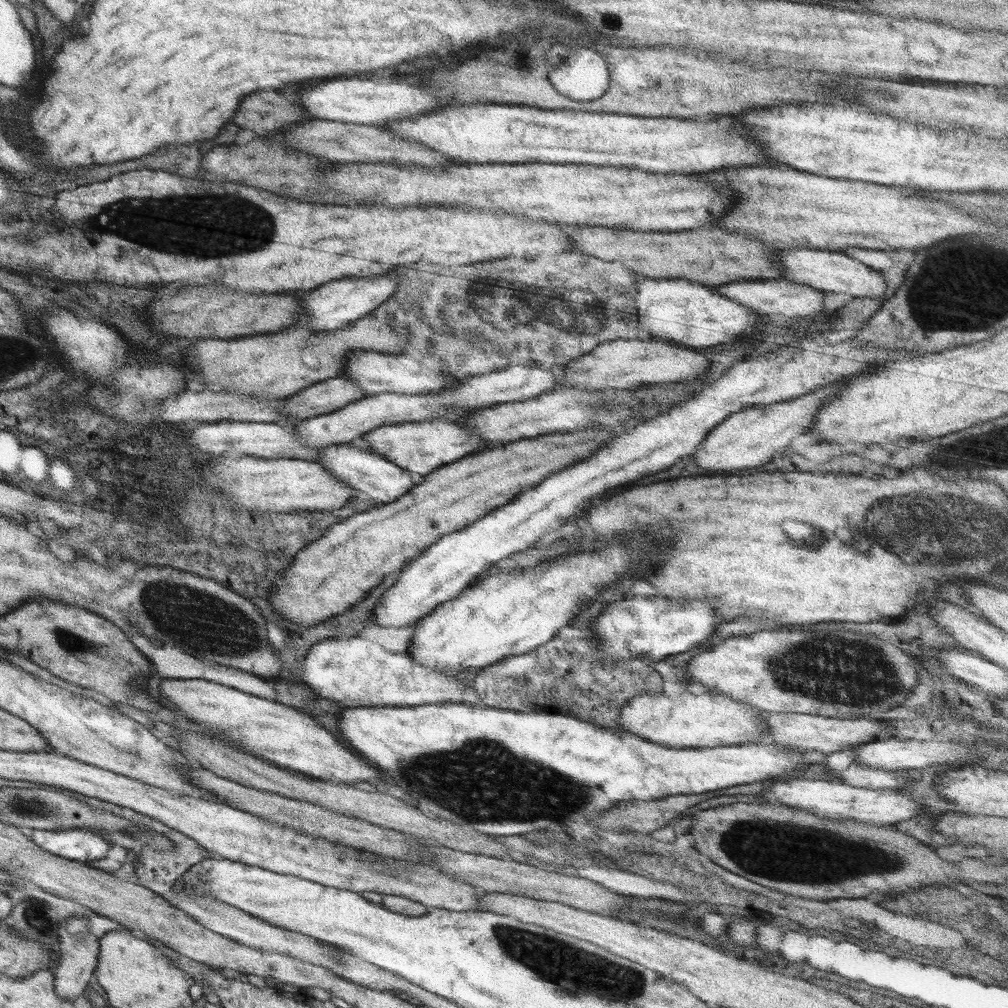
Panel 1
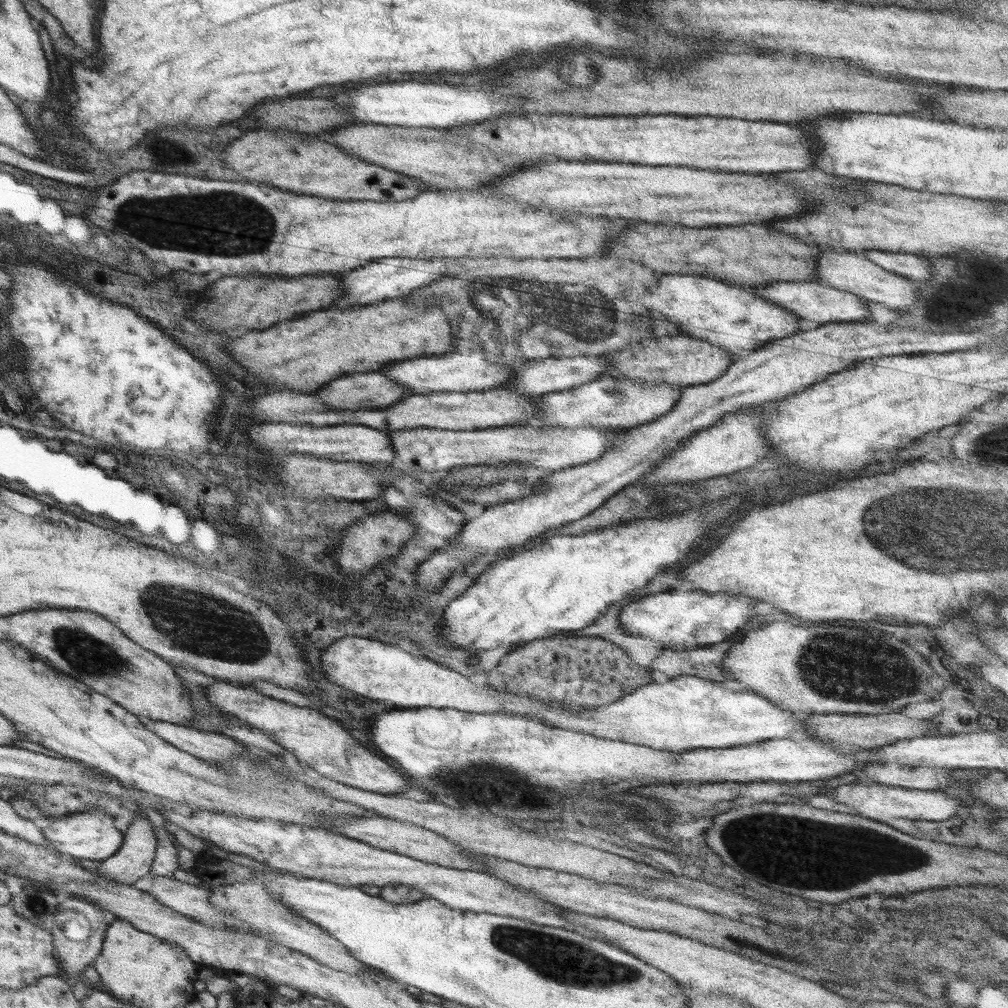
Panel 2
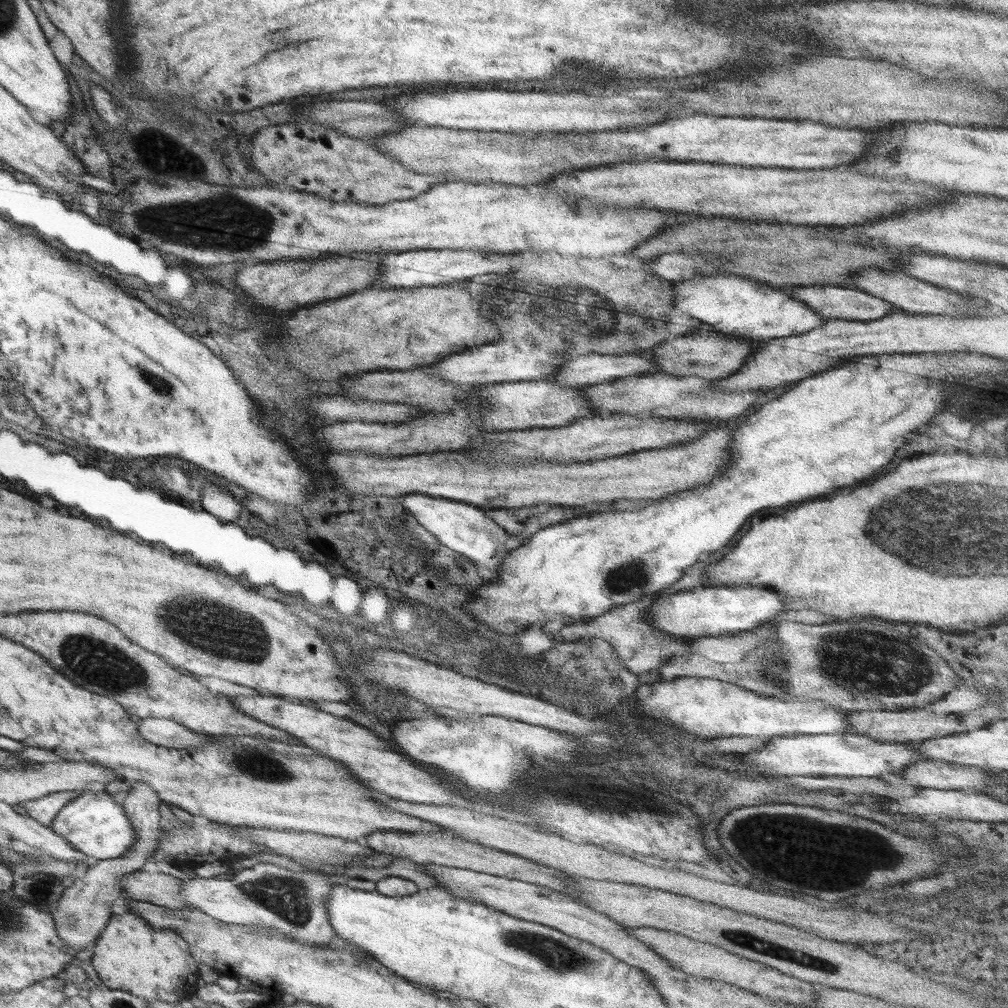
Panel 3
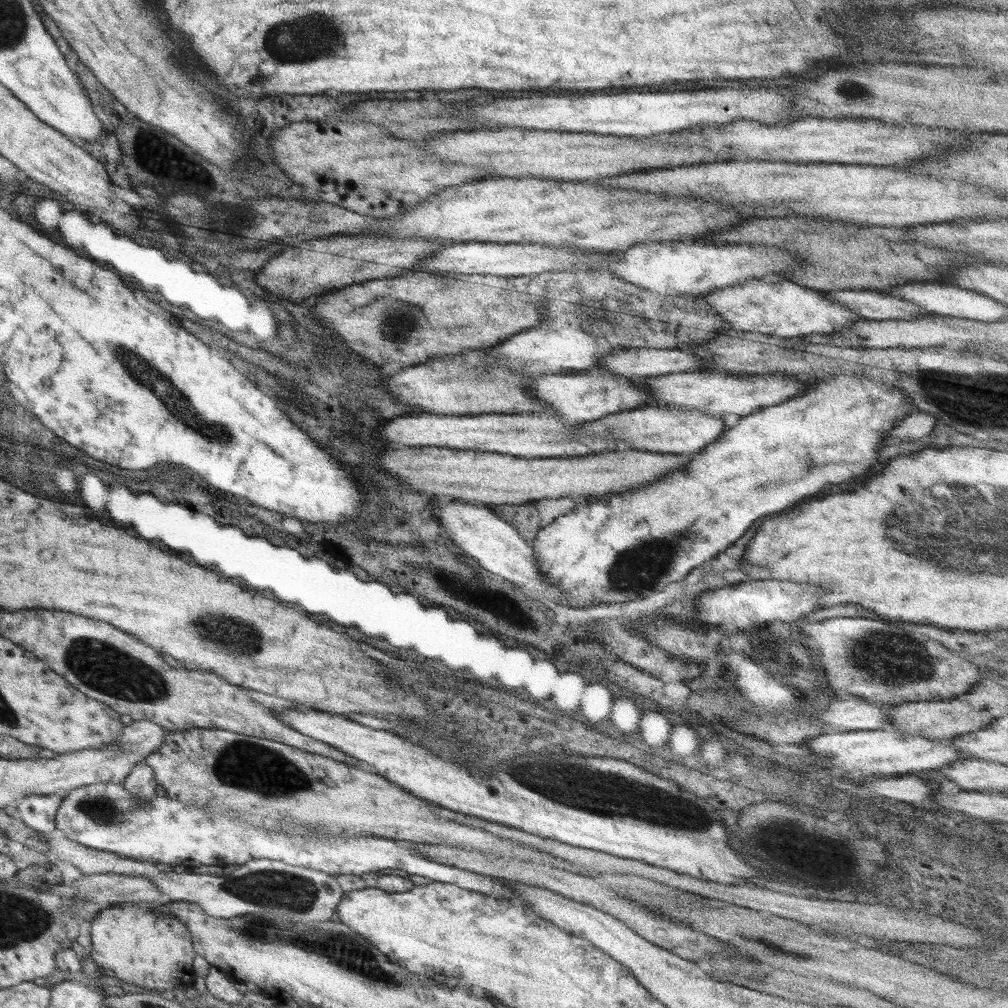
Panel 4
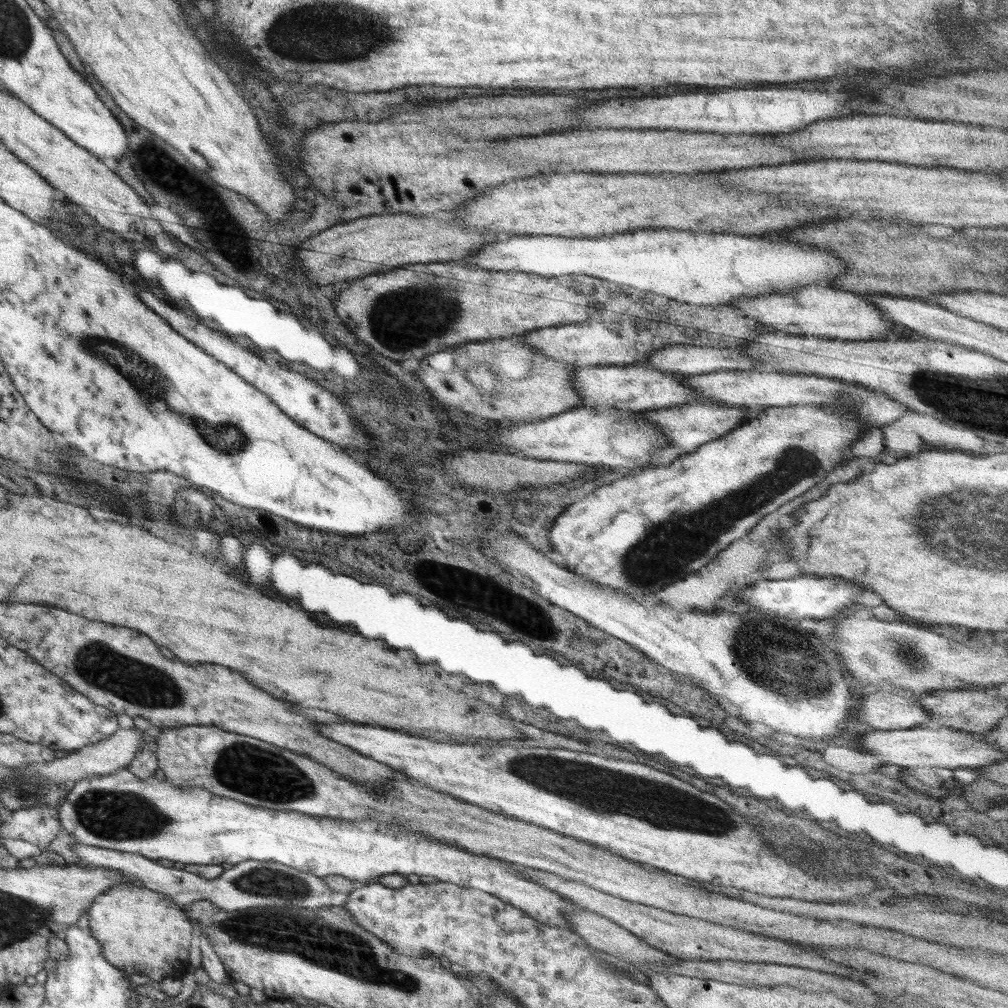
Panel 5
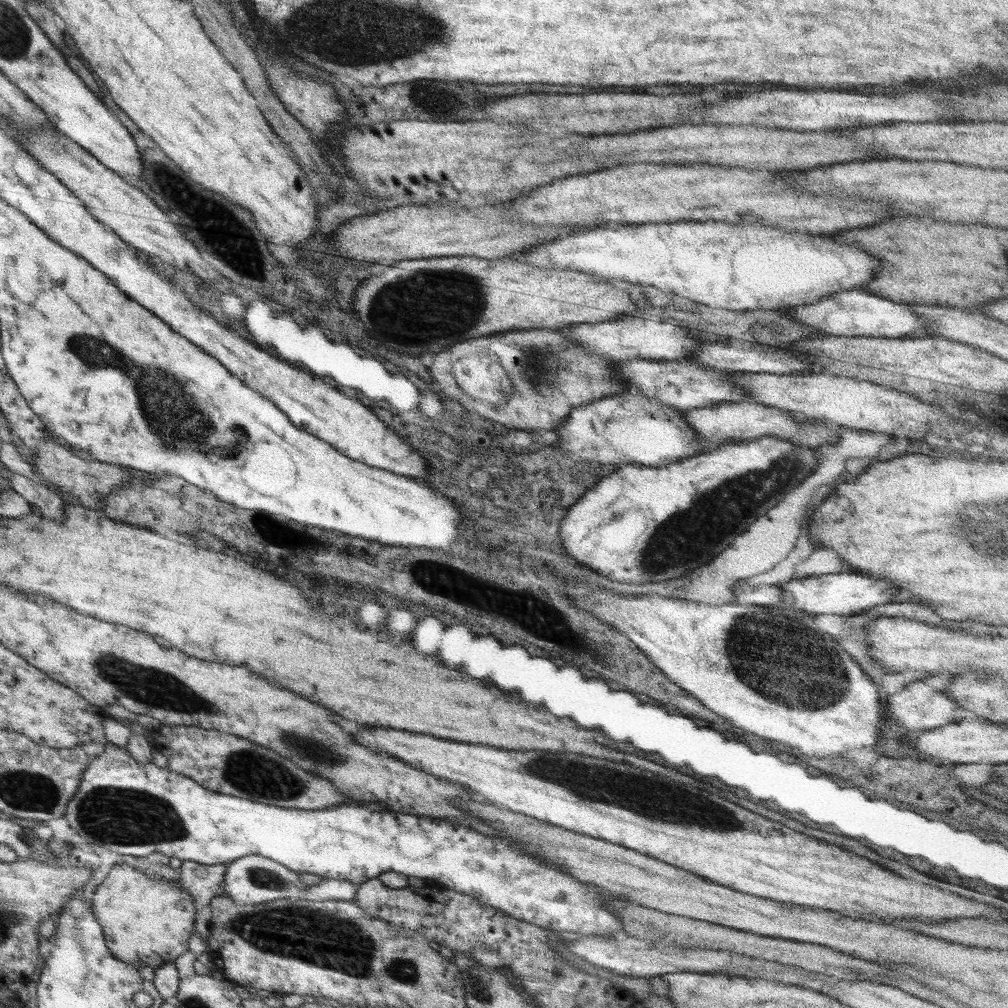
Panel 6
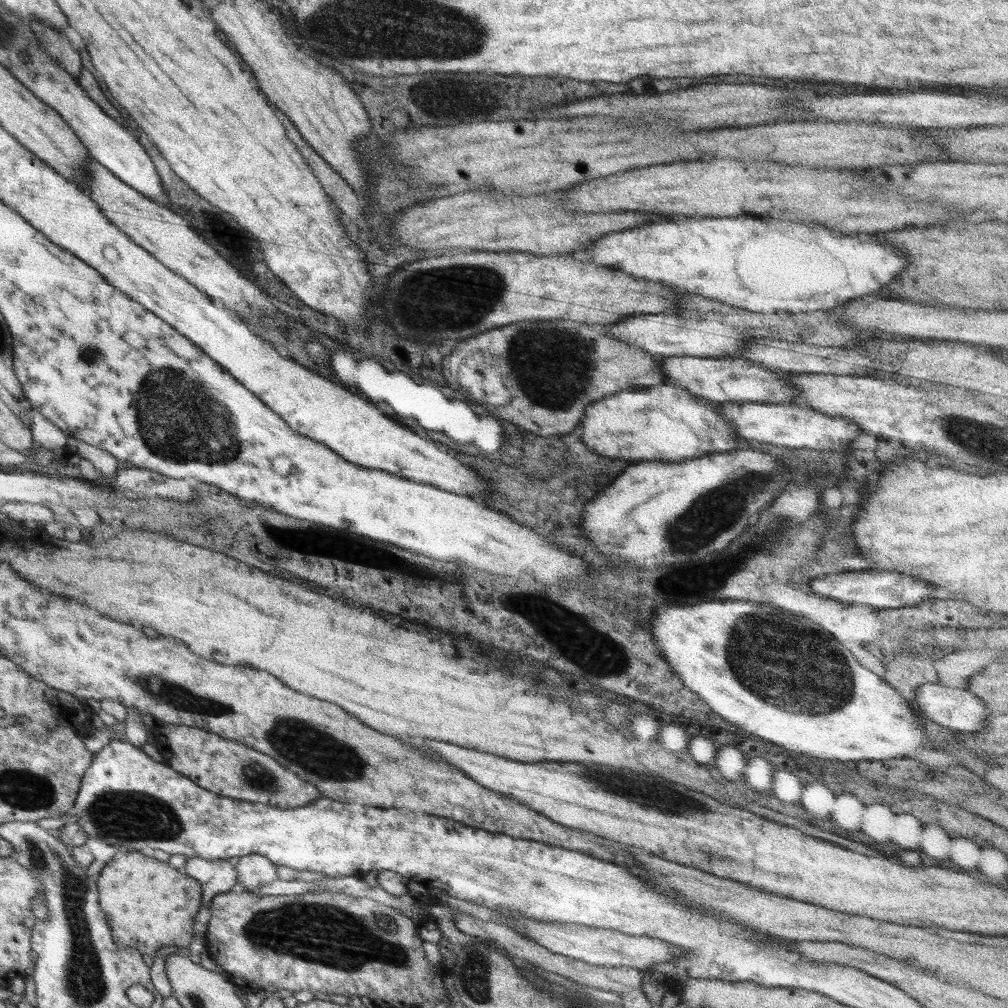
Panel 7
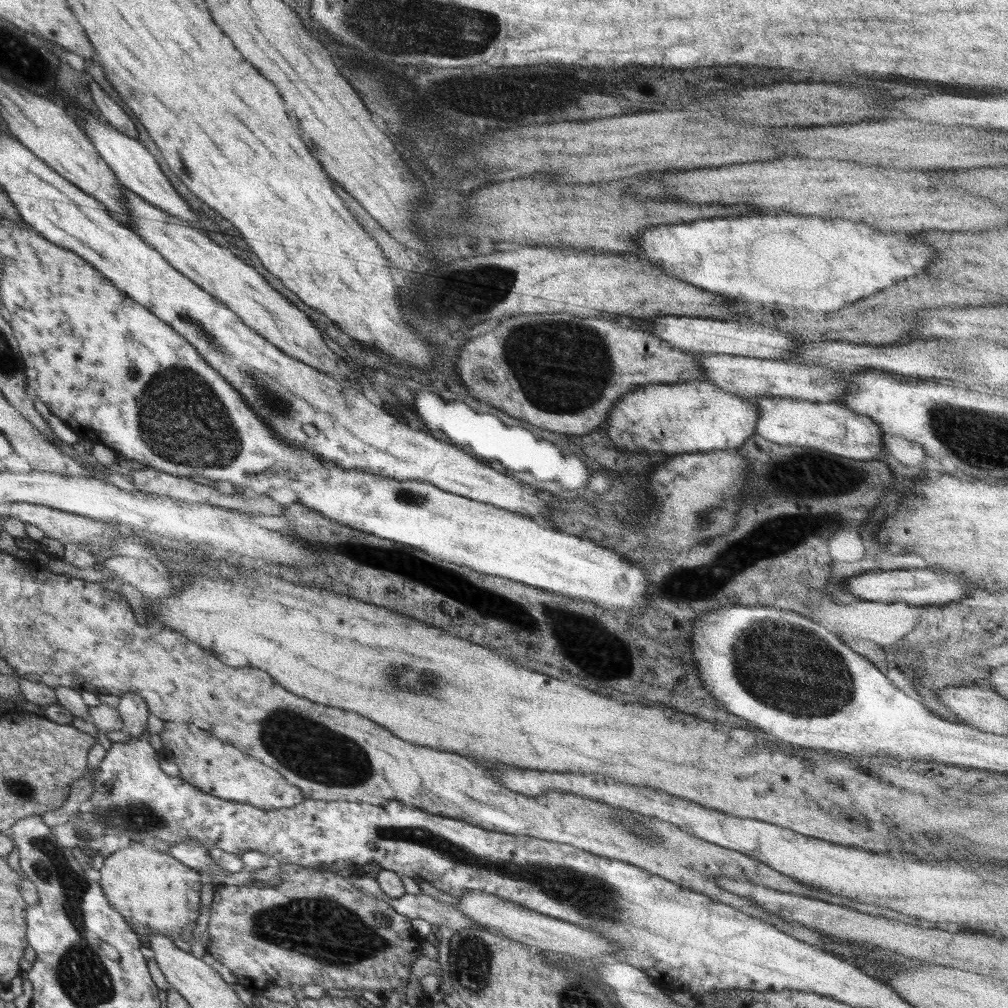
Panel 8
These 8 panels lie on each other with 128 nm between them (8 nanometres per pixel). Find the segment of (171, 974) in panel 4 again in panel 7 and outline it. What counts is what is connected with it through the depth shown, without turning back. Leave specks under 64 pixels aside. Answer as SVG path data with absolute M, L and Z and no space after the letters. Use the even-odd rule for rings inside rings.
M118 851L102 869L97 879L102 912L105 912L108 918L114 940L120 949L137 949L153 958L164 946L176 946L181 952L186 951L192 941L194 918L200 911L202 900L202 886L190 875L190 871L180 873L168 863L147 857L140 851L126 853Z

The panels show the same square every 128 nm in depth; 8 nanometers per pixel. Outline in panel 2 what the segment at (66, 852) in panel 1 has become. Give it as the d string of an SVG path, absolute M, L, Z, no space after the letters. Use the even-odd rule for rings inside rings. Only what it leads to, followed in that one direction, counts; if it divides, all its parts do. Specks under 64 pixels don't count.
M87 808L82 812L70 813L52 820L51 825L41 831L47 842L53 844L60 853L67 852L71 858L104 861L120 850L125 842L125 835L113 825L114 818L101 808Z

